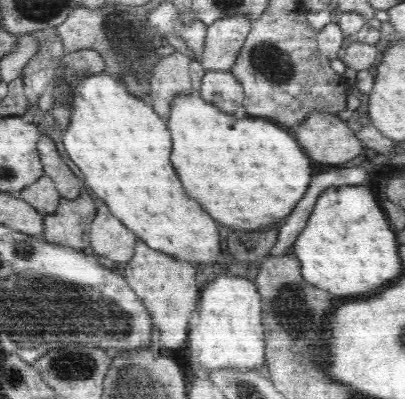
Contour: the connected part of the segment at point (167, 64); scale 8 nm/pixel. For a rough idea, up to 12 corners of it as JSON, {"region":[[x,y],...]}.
{"region":[[184,50],[163,56],[149,76],[151,107],[168,118],[177,95],[193,95]]}

